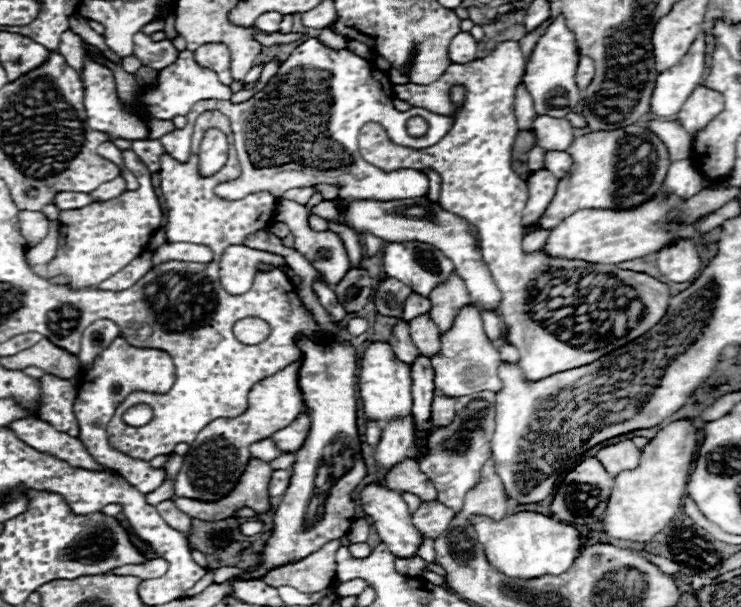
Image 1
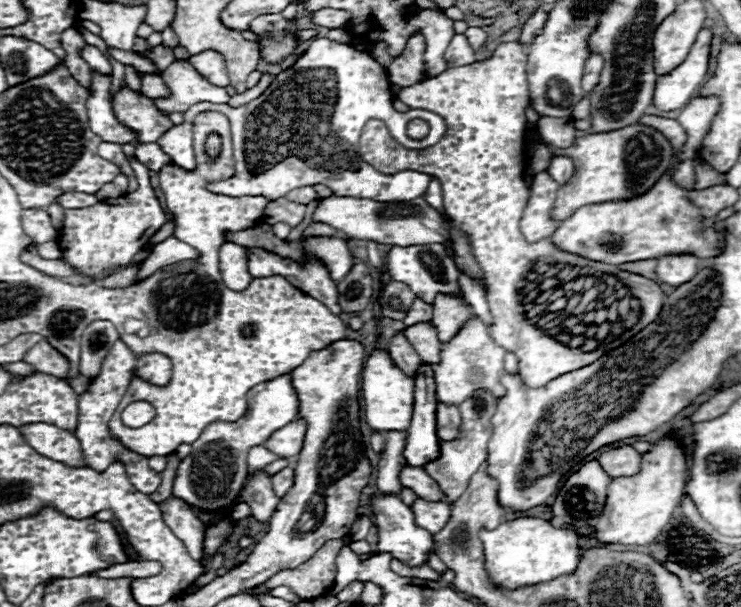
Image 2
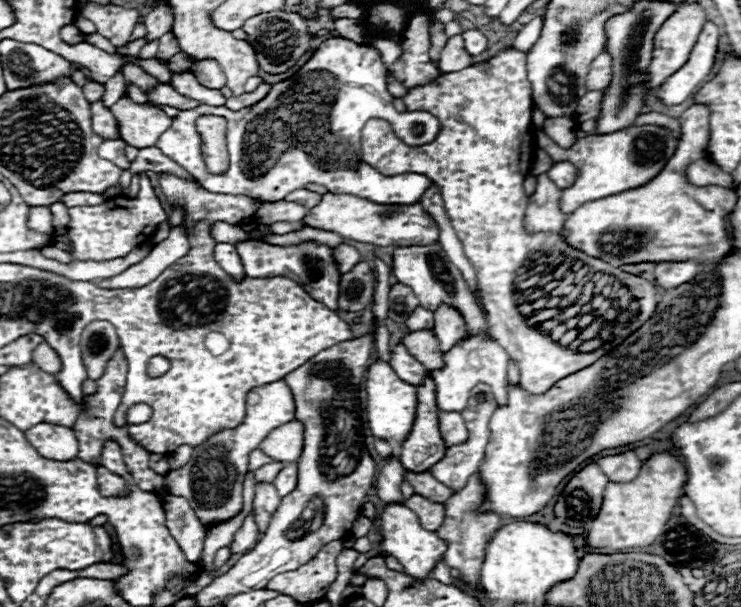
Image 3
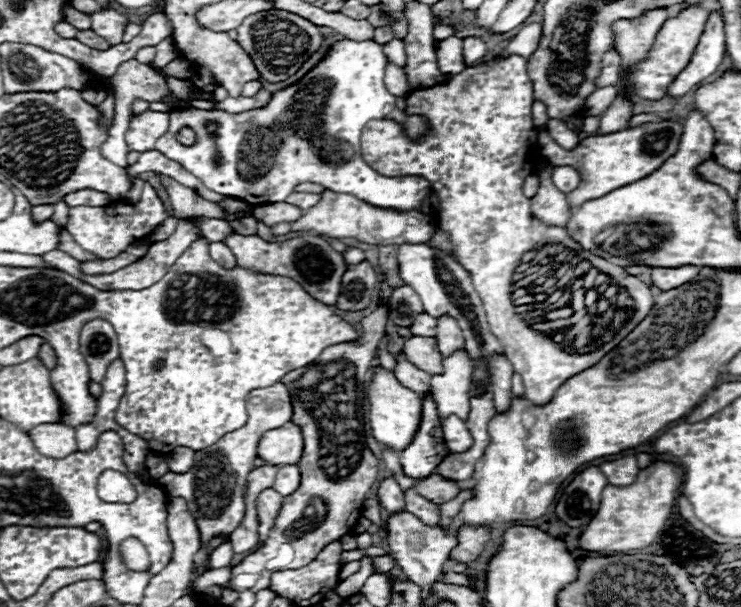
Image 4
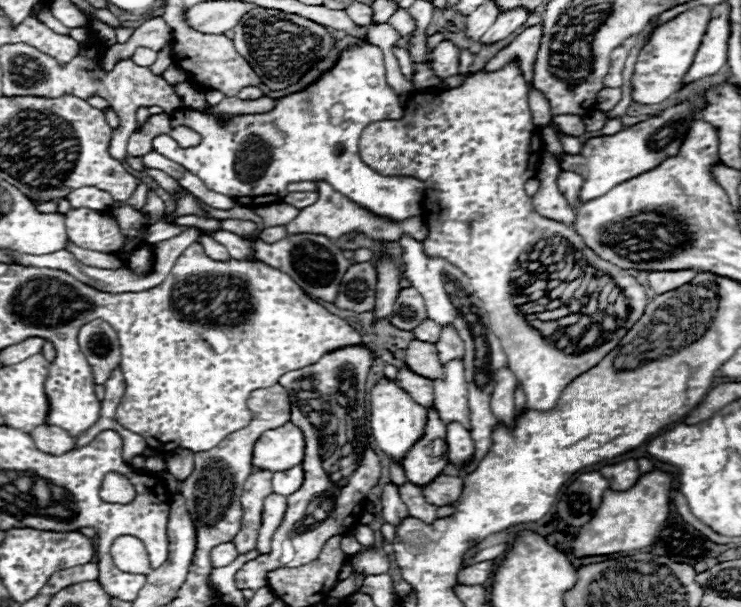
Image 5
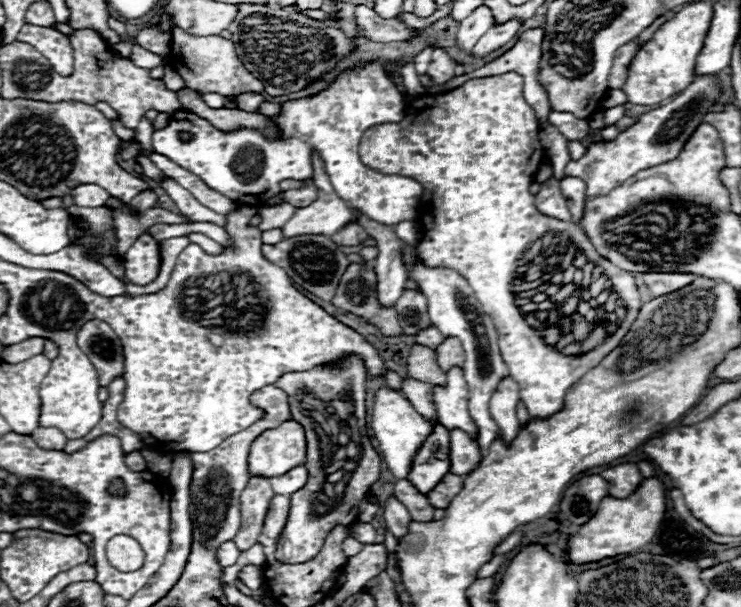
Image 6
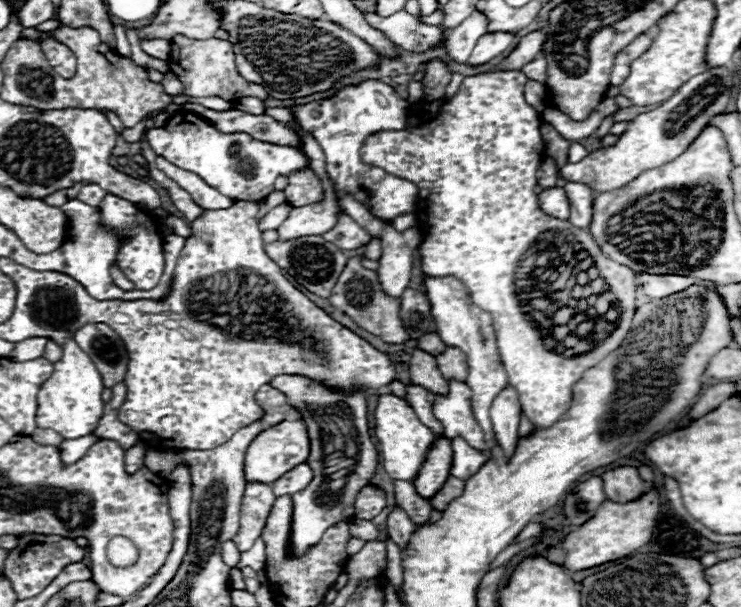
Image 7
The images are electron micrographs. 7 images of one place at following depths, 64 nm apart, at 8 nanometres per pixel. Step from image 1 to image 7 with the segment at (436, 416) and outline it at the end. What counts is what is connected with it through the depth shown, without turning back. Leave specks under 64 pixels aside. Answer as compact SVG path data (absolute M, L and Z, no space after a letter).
M454 438L450 442L452 446L452 470L450 474L462 480L468 480L472 474L476 474L486 462L488 462L488 454L474 450L464 438Z

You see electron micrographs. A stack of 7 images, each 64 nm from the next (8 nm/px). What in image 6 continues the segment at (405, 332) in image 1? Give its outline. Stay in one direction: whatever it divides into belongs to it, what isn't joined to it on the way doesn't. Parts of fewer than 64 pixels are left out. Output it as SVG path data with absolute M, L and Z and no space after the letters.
M404 378L402 394L412 402L412 406L418 410L418 414L422 414L432 426L438 424L438 416L434 414L434 406L432 406L434 388L430 384L418 382L414 378Z

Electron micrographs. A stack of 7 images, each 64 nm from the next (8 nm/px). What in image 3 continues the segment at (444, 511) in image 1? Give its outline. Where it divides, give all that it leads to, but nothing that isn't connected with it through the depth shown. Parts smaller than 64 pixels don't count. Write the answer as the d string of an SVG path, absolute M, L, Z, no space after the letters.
M414 494L410 500L406 500L406 506L418 516L420 524L426 526L426 530L438 530L444 522L444 504L428 502L426 498Z

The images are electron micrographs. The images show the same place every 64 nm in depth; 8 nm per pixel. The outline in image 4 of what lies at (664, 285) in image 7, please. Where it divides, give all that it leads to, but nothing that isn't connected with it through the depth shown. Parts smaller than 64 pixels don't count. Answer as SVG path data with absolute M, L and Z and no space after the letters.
M680 266L680 268L654 268L652 270L652 284L660 290L660 292L666 292L666 290L672 290L672 288L678 288L686 282L690 282L696 274L698 274L700 268L696 266Z

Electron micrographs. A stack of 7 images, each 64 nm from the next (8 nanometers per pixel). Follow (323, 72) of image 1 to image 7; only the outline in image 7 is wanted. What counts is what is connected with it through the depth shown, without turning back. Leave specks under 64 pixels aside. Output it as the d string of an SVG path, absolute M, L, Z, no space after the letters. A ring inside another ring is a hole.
M368 80L358 86L346 86L332 98L294 108L294 116L298 118L300 126L312 132L322 146L326 154L326 172L336 190L354 194L376 218L384 222L390 222L394 216L414 210L418 188L412 182L398 180L378 166L364 164L360 158L360 148L370 134L406 128L408 102L400 98L394 88L378 80ZM176 110L162 128L148 130L146 138L156 156L166 158L182 170L198 174L208 186L214 186L220 194L226 194L232 200L262 200L274 190L278 174L286 176L292 170L306 168L306 158L298 148L260 142L244 132L224 134L188 110ZM234 142L240 144L240 154L232 158L228 148Z

